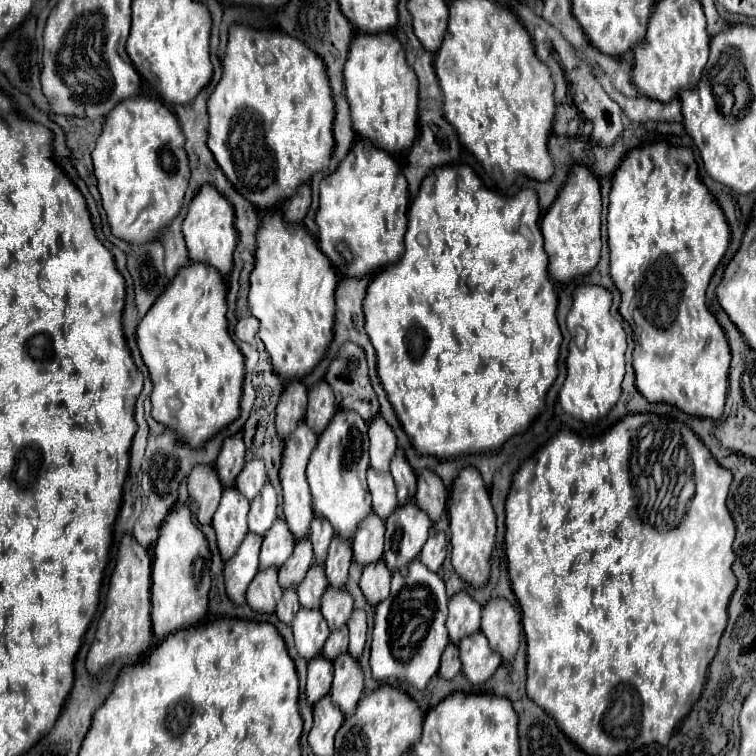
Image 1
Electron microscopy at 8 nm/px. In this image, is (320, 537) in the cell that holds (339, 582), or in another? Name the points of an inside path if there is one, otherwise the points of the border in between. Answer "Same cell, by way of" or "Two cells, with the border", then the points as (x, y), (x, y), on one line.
Two cells, with the border (323, 567), (327, 558), (327, 553), (331, 541), (333, 540), (333, 537), (335, 535)

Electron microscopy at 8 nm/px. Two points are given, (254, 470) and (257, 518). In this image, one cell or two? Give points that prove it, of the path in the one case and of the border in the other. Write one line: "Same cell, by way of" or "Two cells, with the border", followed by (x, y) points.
Two cells, with the border (251, 503), (252, 500), (257, 499), (258, 494), (260, 494), (260, 492), (262, 491), (262, 488), (265, 487), (267, 483), (269, 483)

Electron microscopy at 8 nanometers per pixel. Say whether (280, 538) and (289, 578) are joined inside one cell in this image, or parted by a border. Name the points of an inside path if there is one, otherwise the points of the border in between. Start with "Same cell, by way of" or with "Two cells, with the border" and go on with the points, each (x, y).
Two cells, with the border (279, 567), (282, 567), (282, 564), (285, 564), (286, 560), (290, 559), (290, 556), (294, 551), (297, 541)

